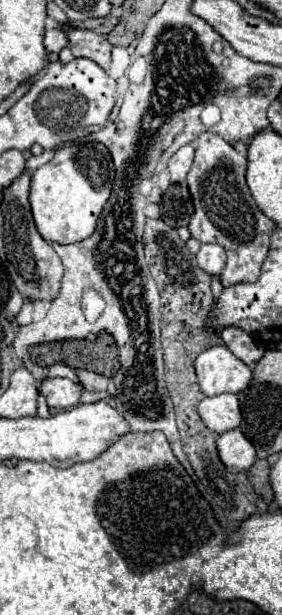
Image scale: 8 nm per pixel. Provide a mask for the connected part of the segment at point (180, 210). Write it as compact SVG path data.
M184 183L170 185L160 201L162 221L170 227L182 227L182 225L190 223L192 213L194 213L194 205L192 205L188 187Z

